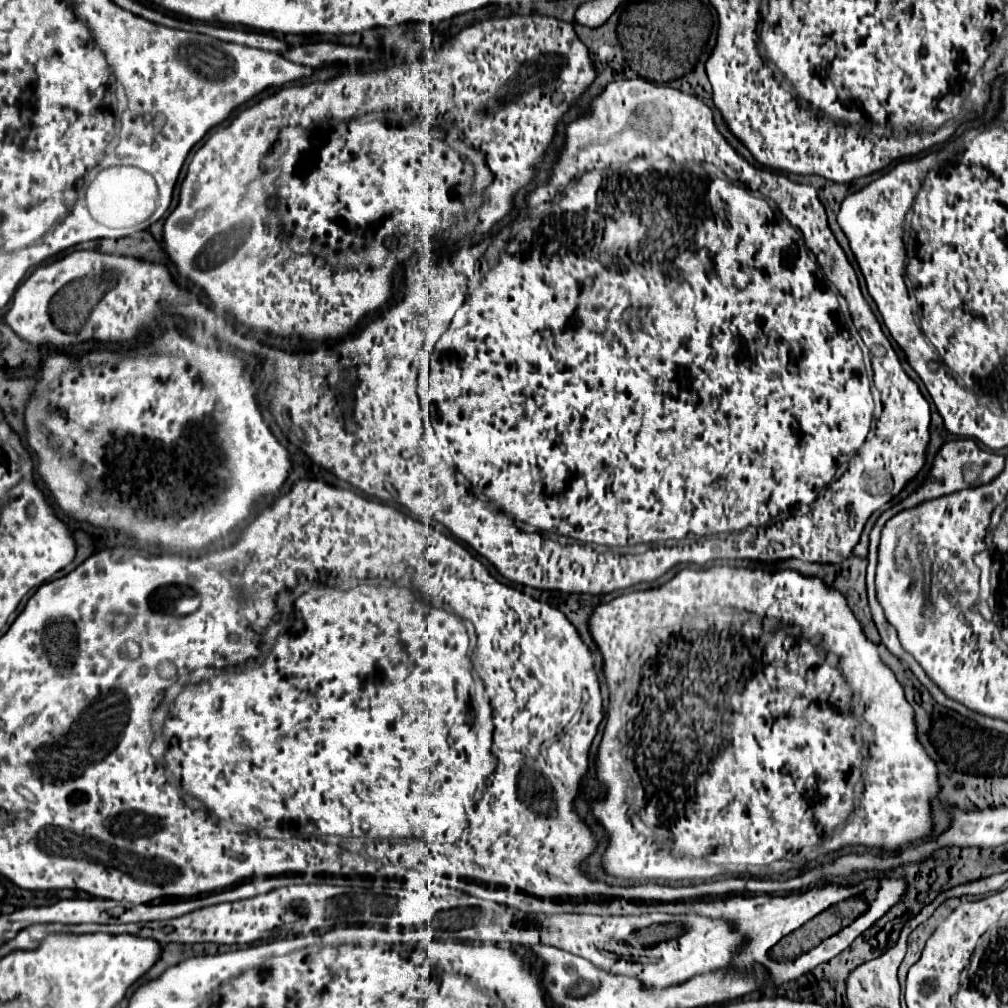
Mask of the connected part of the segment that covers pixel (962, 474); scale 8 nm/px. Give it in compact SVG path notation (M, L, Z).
M958 438L958 440L944 442L942 448L934 456L934 462L932 462L932 468L930 468L926 480L908 498L904 498L902 502L898 502L890 510L886 510L882 514L882 518L888 520L894 514L898 514L900 510L912 508L912 506L916 506L916 504L920 504L924 500L930 500L930 498L938 498L938 496L944 496L944 494L950 494L950 492L956 492L956 490L964 490L964 488L974 488L974 486L980 486L980 484L988 484L992 478L996 478L1002 472L1002 468L1004 468L1004 456L996 454L996 452L982 450L974 440Z

